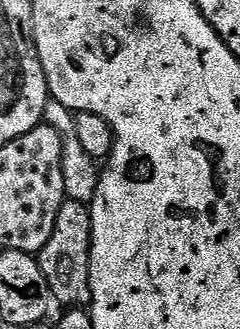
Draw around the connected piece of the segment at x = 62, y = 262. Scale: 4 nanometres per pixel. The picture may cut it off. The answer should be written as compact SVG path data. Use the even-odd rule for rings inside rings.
M66 199L59 207L55 231L47 239L47 247L36 254L43 279L47 279L49 296L61 307L85 307L91 299L91 215L89 206Z

